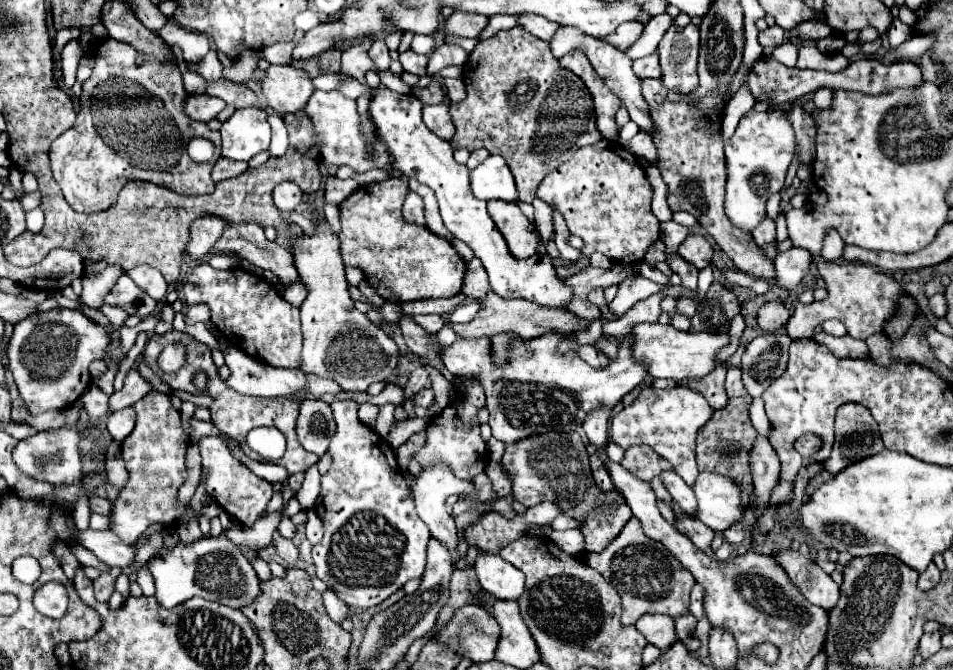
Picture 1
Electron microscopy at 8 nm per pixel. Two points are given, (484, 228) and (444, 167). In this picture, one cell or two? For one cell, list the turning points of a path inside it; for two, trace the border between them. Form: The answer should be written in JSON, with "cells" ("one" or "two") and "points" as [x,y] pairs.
{"cells":"one","points":[[467,211]]}

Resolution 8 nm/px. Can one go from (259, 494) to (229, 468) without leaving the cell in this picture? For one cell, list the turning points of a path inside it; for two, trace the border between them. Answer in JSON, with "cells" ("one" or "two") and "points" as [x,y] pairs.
{"cells":"one","points":[[241,484]]}

